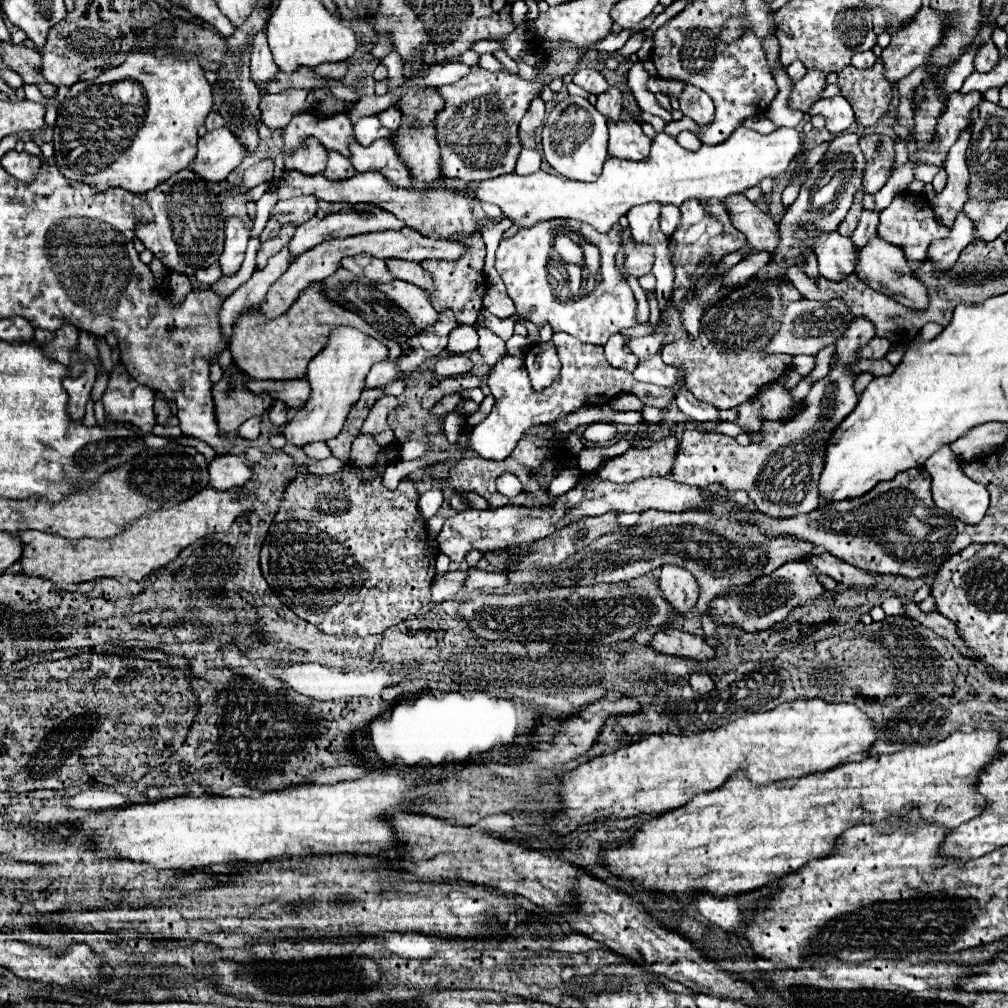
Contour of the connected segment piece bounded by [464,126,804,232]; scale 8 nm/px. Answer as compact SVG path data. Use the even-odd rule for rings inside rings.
M738 126L722 144L702 144L696 152L690 152L686 148L682 148L672 136L668 136L666 132L656 132L656 136L652 138L652 146L650 146L650 156L646 160L634 162L634 160L622 160L622 158L614 158L608 156L606 164L604 164L604 172L598 176L598 180L594 182L578 182L578 180L568 180L560 174L548 174L548 172L534 172L530 176L520 176L520 174L506 174L506 176L498 176L480 184L470 184L464 190L474 188L474 194L480 202L492 202L498 204L502 214L508 216L510 220L518 222L522 228L536 224L538 220L548 220L548 218L576 218L582 220L586 224L590 224L592 228L596 228L598 232L608 232L618 220L620 216L624 216L628 212L628 208L644 204L644 202L660 202L660 204L674 204L680 206L690 198L724 198L736 192L744 192L752 186L758 186L764 178L776 178L780 174L786 172L786 166L804 150L804 140L800 136L800 132L796 128L776 128L770 134L760 134L754 130L748 130L744 126Z

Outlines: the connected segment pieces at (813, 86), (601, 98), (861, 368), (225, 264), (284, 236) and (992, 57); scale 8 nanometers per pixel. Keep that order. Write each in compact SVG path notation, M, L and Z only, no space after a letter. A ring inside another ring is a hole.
M808 70L802 80L792 82L788 106L794 110L808 112L808 108L820 98L824 88L826 88L826 74L820 70Z
M610 86L606 92L598 94L596 108L598 108L606 118L618 116L618 112L622 110L622 92L618 90L618 86Z
M860 360L856 366L854 366L854 372L870 372L874 376L884 376L884 374L890 374L894 370L894 366L888 362L888 360Z
M230 218L226 222L226 244L224 244L224 252L220 256L220 266L222 272L226 276L238 272L242 260L244 260L244 252L246 252L246 244L250 240L250 226L248 222L240 220L240 218Z
M284 226L274 238L268 238L266 242L262 242L262 246L258 250L258 258L256 258L256 264L258 264L256 268L264 268L266 262L268 262L268 258L274 256L276 252L280 252L290 242L292 234L294 234L294 230L288 228L288 226Z
M988 40L988 42L980 48L980 52L976 54L974 66L976 66L976 68L982 68L982 64L984 64L984 62L994 62L992 66L996 66L996 62L998 62L998 60L1000 60L998 48L996 48L996 44L994 44L992 40Z

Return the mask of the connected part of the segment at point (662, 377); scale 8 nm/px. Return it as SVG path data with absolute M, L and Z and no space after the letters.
M654 354L646 360L640 360L638 364L640 368L640 382L650 382L656 386L670 386L674 384L674 380L678 380L678 368L674 366L666 366L660 358L660 354Z

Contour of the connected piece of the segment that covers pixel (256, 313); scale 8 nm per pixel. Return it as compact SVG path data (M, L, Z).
M322 282L310 284L298 298L296 302L278 318L268 318L260 312L260 308L250 308L242 312L236 322L234 322L234 332L230 338L228 350L232 352L232 358L238 368L242 368L250 378L256 380L294 380L294 378L304 378L306 376L306 366L308 362L326 346L326 334L330 334L332 326L338 324L354 324L358 330L366 334L378 336L388 350L392 360L400 356L400 344L386 340L380 336L368 322L364 322L358 314L334 304L324 288Z

